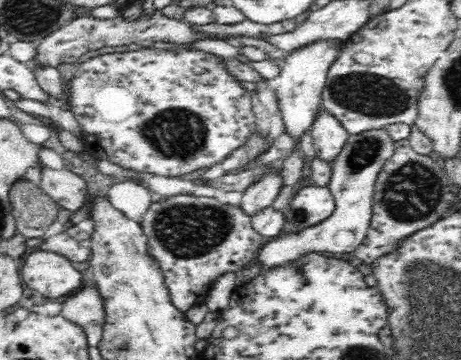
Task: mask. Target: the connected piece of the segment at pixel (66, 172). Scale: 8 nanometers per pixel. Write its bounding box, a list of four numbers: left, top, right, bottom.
[40,166,86,212]

